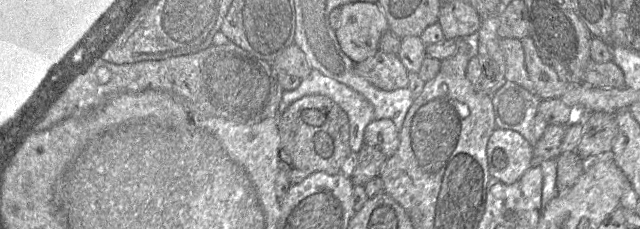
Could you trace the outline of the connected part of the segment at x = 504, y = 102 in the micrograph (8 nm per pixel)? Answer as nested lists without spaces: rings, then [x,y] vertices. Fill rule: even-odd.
[[[506,81],[491,95],[496,128],[519,132],[531,144],[532,121],[539,98],[522,86]]]

